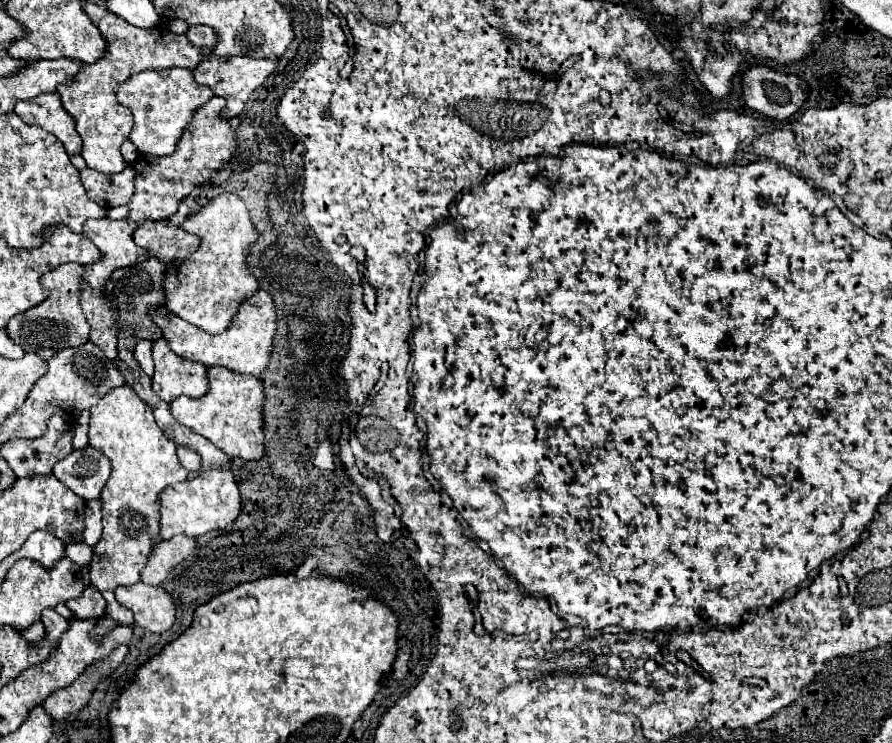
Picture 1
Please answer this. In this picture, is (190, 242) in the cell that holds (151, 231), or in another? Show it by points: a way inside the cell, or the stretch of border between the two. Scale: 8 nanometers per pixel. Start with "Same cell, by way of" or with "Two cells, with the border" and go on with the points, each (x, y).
Same cell, by way of (170, 242)

